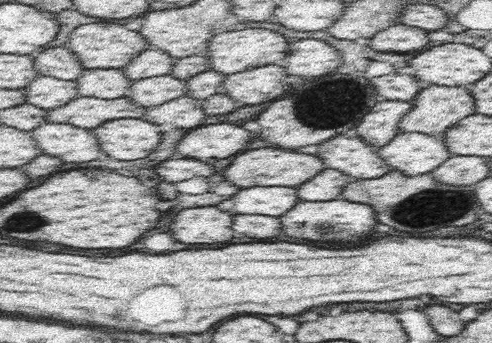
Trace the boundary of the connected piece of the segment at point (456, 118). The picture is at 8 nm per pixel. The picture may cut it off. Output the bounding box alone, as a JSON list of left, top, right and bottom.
[398,84,474,134]

